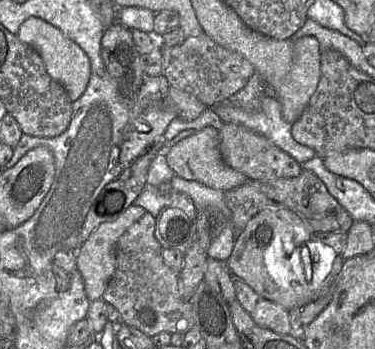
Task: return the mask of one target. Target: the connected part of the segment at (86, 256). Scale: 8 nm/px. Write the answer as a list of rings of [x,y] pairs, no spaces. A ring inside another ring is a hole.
[[[132,204],[116,220],[101,223],[91,232],[76,251],[76,269],[82,276],[85,293],[90,302],[102,299],[109,280],[115,271],[116,245],[118,239],[145,212],[146,210],[144,208]]]

